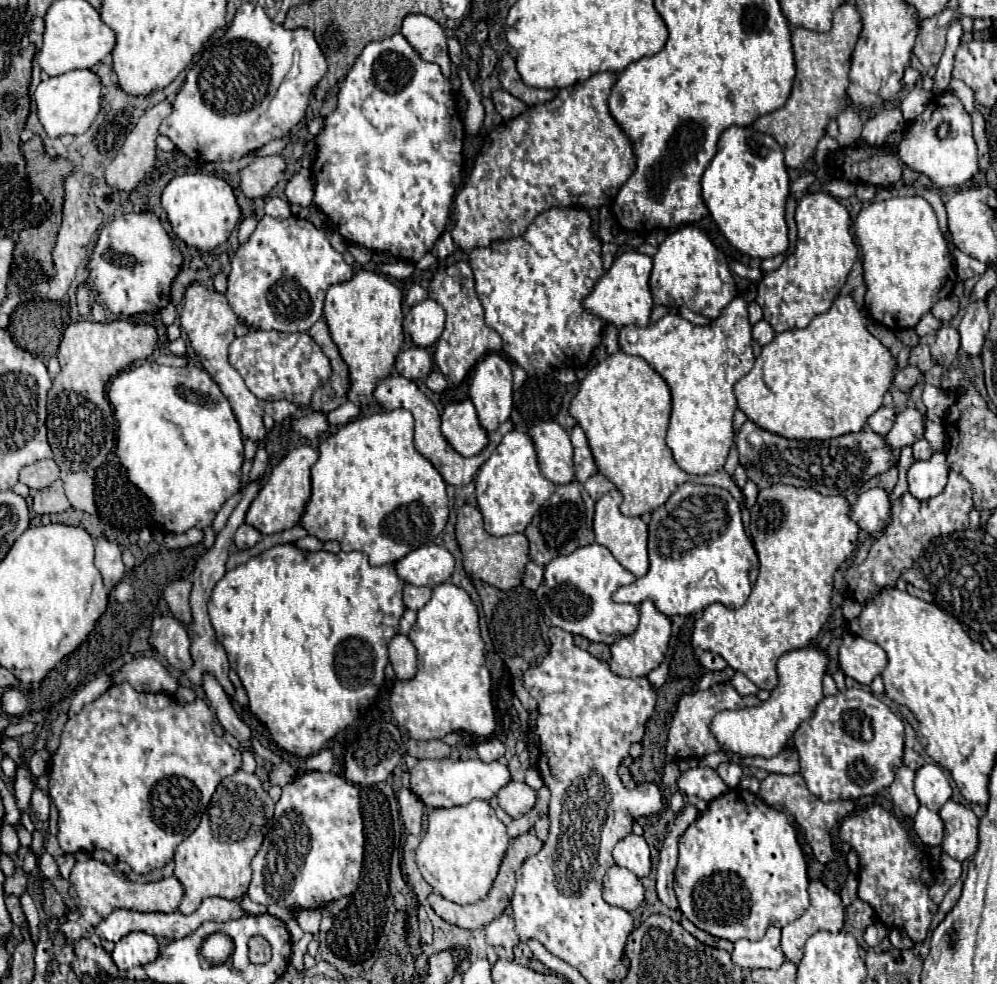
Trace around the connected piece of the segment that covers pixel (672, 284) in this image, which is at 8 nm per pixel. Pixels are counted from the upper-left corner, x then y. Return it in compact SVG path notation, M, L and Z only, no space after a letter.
M694 224L678 228L658 246L650 276L650 290L656 304L688 306L710 320L718 318L720 310L738 294L726 256Z

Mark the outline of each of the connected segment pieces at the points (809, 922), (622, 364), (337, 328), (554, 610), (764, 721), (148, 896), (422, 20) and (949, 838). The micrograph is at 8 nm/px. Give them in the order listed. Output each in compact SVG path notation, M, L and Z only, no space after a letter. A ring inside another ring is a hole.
M820 880L810 882L810 906L806 912L782 928L782 950L790 962L800 962L806 940L820 932L840 932L844 926L844 906L840 894L826 888Z
M622 350L596 364L582 380L578 394L572 398L570 414L586 432L598 472L610 478L624 496L620 512L624 516L642 516L644 512L654 512L680 484L688 481L724 486L738 502L742 502L740 488L728 480L724 468L706 476L688 476L678 468L672 450L666 444L670 410L670 388L666 380L652 370L644 358L630 356Z
M358 270L352 280L328 288L324 318L328 322L330 336L350 372L348 400L358 406L372 402L376 386L390 376L404 342L402 292L380 274Z
M590 544L574 550L568 556L554 558L544 568L544 582L536 590L536 598L540 602L542 614L546 620L554 622L554 626L584 636L592 642L604 642L614 644L622 636L628 636L638 626L638 608L616 604L612 600L612 594L616 588L634 582L636 576L626 570L608 548L600 544ZM554 590L554 596L552 596Z
M818 644L796 648L780 656L778 660L778 676L780 682L772 690L770 698L756 708L744 708L736 712L720 712L712 720L712 732L726 752L738 752L742 756L764 756L774 758L780 754L790 738L794 736L800 722L812 718L814 708L824 698L822 694L822 678L826 674L828 654Z
M88 858L86 862L76 862L70 872L70 884L74 890L74 902L80 908L94 908L102 918L110 916L114 910L136 910L136 912L174 912L184 896L184 888L178 878L166 878L150 884L136 884L124 876L118 876L112 866Z
M410 14L404 18L402 34L426 62L436 62L446 76L450 74L446 34L438 22L422 14Z
M948 800L938 814L944 822L942 850L948 856L956 858L958 862L964 862L978 848L978 818L976 818L976 814L970 808L962 806L954 800Z

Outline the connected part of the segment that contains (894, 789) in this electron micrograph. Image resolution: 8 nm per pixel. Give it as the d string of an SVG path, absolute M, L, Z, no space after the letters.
M900 766L900 770L896 770L894 782L890 786L890 796L894 806L898 806L904 816L908 818L916 816L920 802L914 794L914 772L908 766Z

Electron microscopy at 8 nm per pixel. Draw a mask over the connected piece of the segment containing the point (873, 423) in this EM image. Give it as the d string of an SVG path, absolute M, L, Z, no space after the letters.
M882 406L876 414L872 414L872 418L868 418L868 426L870 426L876 434L886 436L886 434L890 432L892 424L894 424L894 418L896 418L896 410Z

